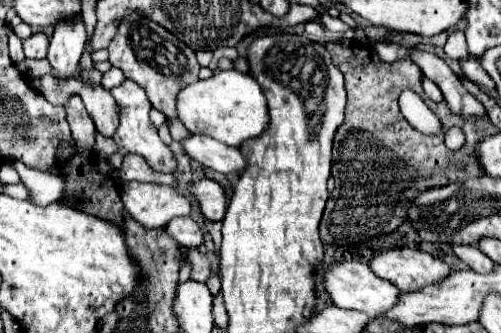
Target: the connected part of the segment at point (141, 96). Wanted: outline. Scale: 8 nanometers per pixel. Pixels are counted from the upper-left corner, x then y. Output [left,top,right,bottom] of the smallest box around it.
[111,80,177,172]

